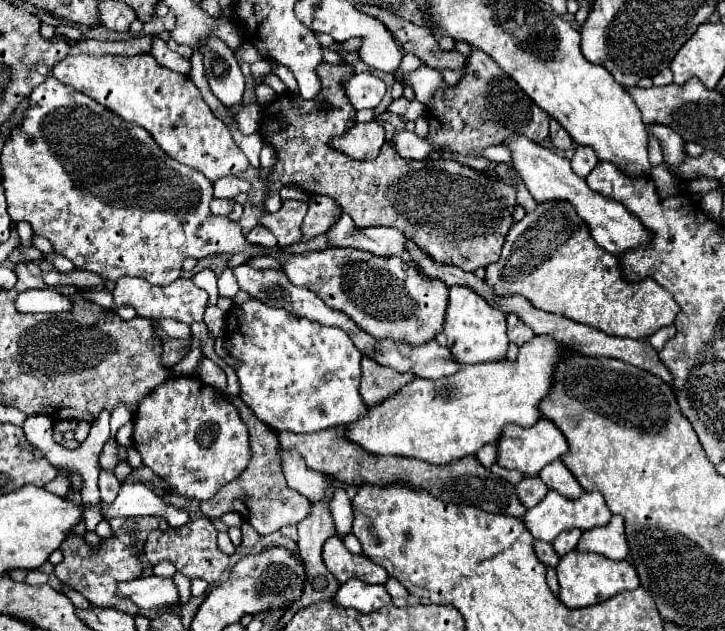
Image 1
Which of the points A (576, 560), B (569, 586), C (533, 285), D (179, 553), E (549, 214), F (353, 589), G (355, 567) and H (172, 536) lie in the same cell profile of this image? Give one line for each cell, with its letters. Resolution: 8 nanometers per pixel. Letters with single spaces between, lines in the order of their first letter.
A B
C E
D H
F
G

